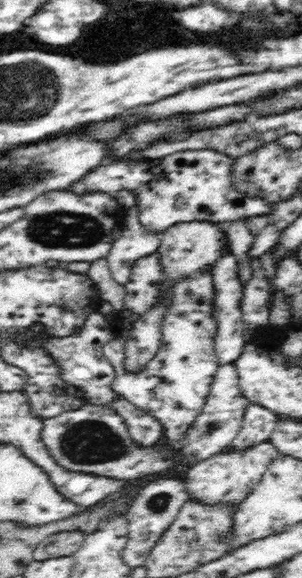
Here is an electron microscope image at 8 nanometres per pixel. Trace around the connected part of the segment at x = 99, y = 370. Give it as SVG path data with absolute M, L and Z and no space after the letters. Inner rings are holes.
M99 311L90 313L84 321L82 329L76 335L68 337L43 337L45 327L40 323L16 333L16 340L20 344L40 344L46 355L50 355L56 364L60 367L60 377L70 386L80 390L83 397L89 403L94 405L108 405L118 397L118 394L112 390L112 381L115 377L115 369L104 358L102 348L105 343L112 339L110 322L106 316Z

